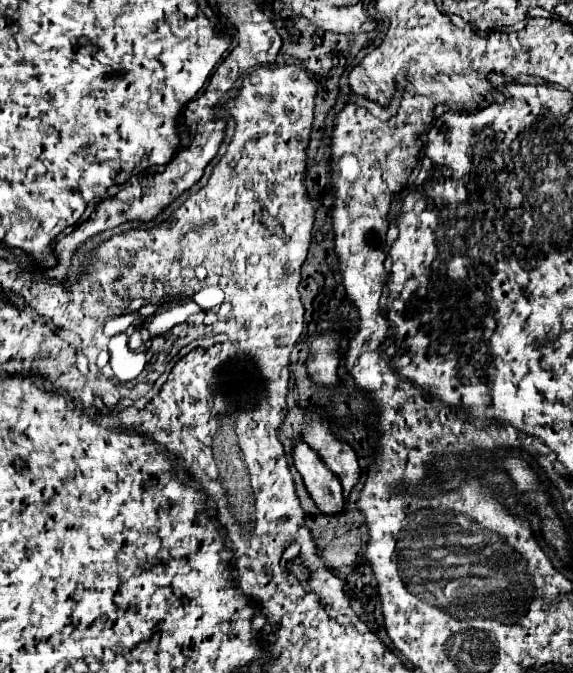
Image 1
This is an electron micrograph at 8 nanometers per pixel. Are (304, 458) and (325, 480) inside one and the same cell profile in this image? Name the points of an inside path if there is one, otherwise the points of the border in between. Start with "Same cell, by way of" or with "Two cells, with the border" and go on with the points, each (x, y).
Same cell, by way of (313, 471)

